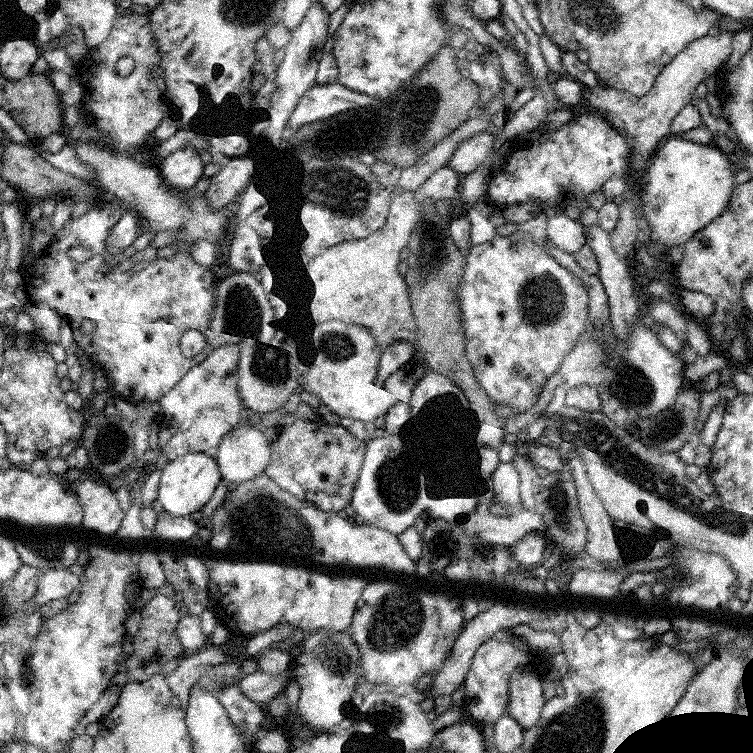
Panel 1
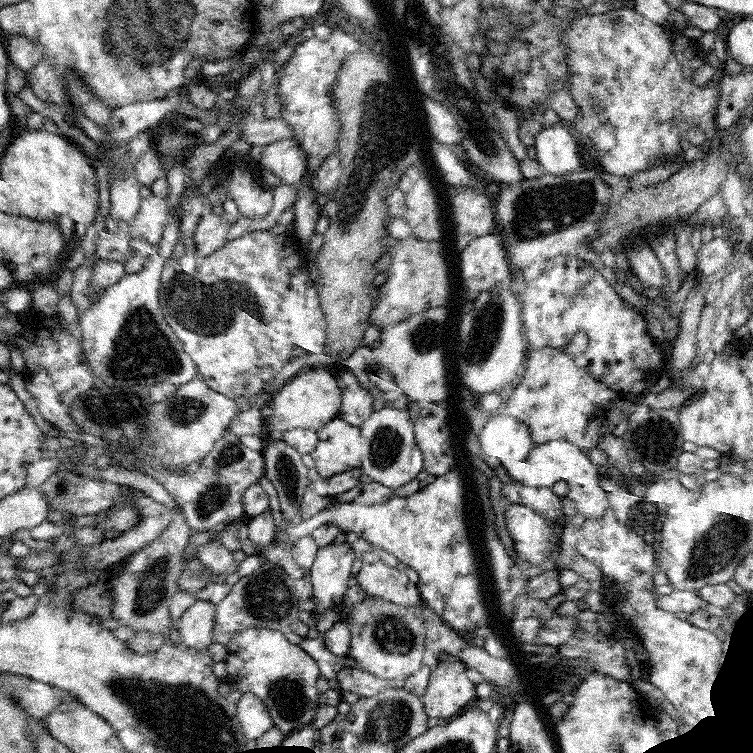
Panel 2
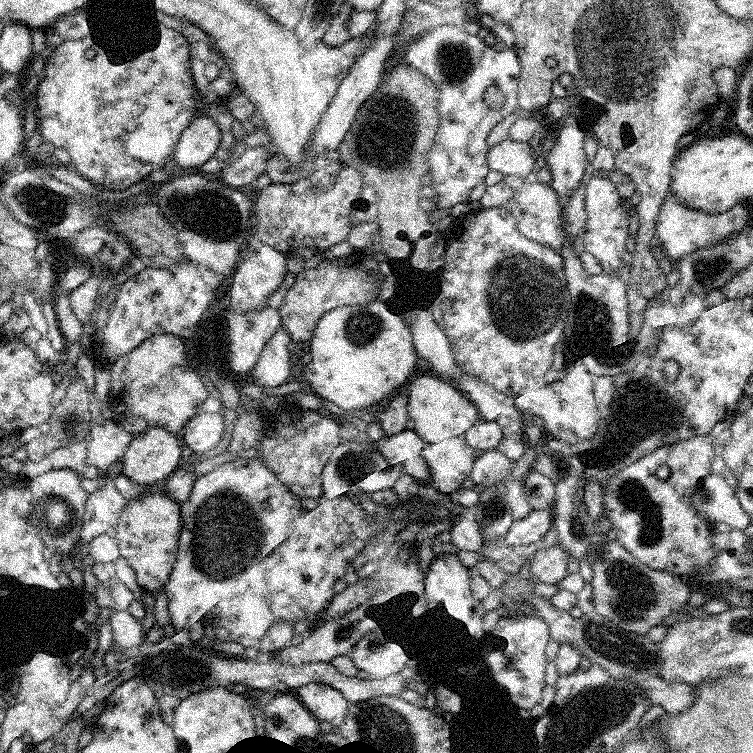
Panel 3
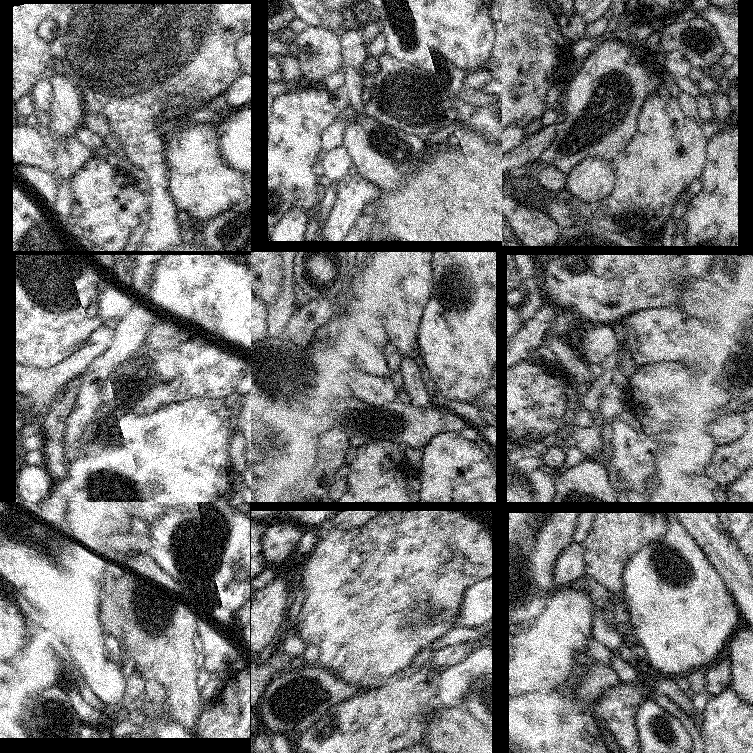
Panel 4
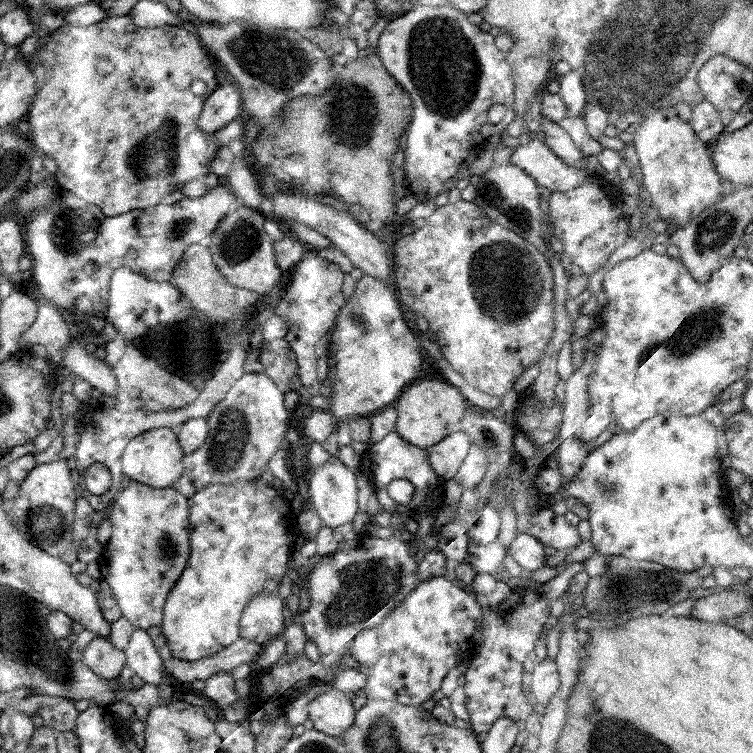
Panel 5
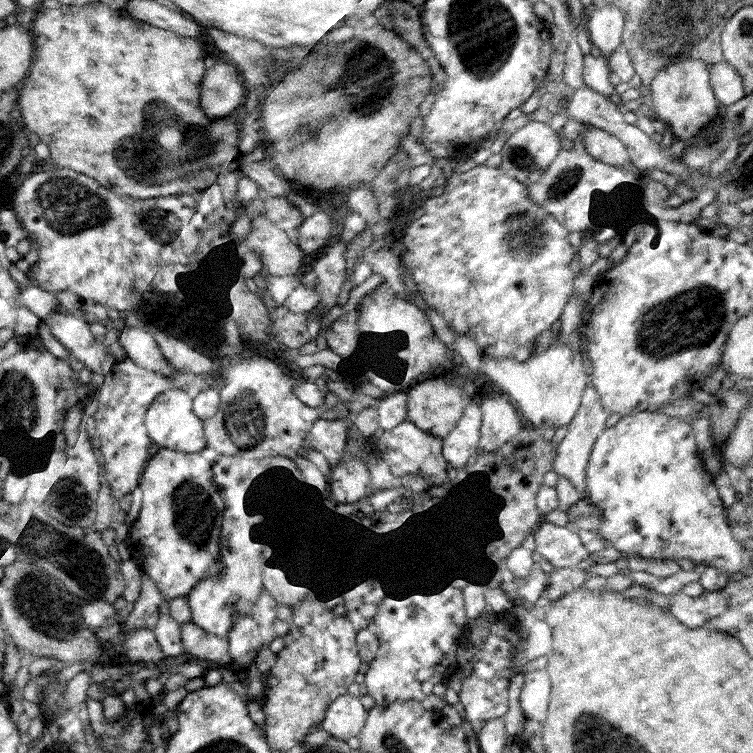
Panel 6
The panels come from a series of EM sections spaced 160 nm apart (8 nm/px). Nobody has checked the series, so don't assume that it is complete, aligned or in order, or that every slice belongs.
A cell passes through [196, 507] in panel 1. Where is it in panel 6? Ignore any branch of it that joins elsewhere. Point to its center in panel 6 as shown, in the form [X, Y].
[171, 422]

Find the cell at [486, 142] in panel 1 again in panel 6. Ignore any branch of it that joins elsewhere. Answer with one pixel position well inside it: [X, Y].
[602, 146]

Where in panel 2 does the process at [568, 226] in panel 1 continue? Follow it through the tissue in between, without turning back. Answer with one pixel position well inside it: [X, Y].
[209, 234]

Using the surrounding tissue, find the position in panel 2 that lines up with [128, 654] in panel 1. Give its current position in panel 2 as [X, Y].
[623, 660]

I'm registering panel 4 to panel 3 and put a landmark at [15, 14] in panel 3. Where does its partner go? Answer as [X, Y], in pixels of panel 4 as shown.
[287, 518]

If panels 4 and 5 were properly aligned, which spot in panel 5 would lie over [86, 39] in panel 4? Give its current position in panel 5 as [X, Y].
[595, 57]

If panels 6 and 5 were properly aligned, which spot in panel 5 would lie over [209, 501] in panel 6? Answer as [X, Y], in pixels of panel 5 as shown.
[182, 536]

